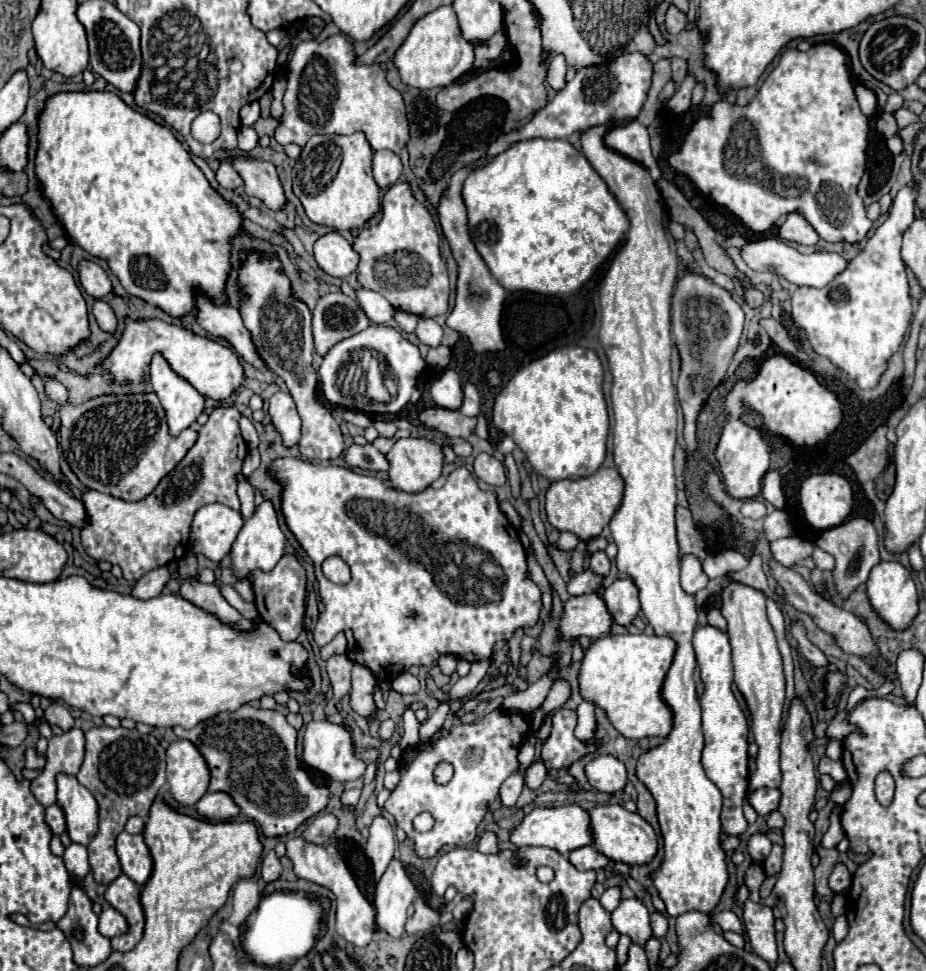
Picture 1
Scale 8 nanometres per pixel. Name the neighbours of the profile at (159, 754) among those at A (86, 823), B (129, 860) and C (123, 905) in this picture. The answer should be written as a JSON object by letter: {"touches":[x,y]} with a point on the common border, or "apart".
{"A":{"touches":[96,804]},"B":{"touches":[115,851]},"C":{"touches":[114,879]}}

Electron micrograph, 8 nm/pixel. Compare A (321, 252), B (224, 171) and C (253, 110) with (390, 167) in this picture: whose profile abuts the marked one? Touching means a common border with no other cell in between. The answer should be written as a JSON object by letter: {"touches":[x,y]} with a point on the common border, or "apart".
{"A":"apart","B":"apart","C":"apart"}

